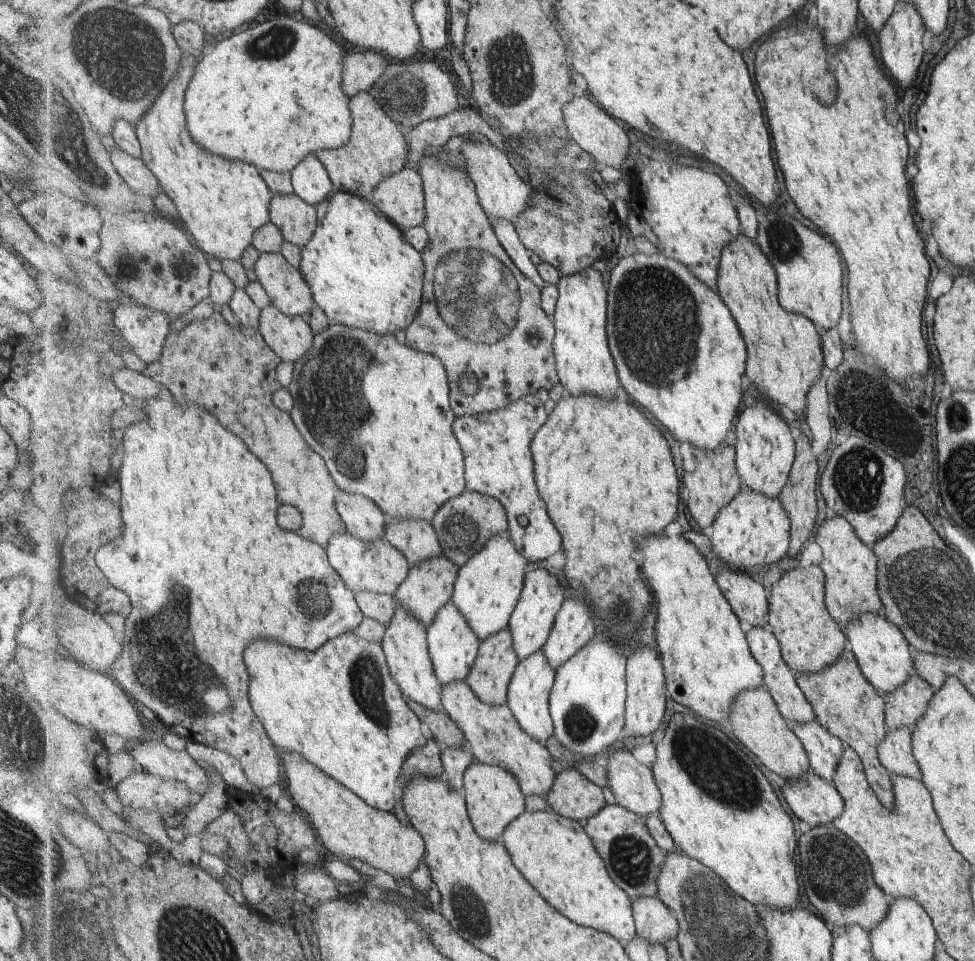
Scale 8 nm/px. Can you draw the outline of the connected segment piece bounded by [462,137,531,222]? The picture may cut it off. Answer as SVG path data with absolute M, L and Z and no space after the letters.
M467 137L462 151L466 158L467 171L475 181L478 197L491 222L495 219L514 221L514 218L527 208L531 185L529 182L523 181L523 178L515 172L515 168L511 166L511 162L507 158L506 150L495 146L492 141L481 142L481 140Z

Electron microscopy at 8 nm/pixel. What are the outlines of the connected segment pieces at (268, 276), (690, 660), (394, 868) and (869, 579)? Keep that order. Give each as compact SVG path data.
M282 252L260 254L255 273L275 306L291 316L309 317L316 305L309 283Z
M675 535L669 538L651 536L643 538L641 548L645 550L643 574L655 594L657 602L657 644L666 668L668 694L672 700L694 710L697 714L721 722L730 717L730 708L735 697L744 690L765 686L764 668L751 652L748 636L741 630L739 616L727 597L721 592L717 578L711 574L707 560L701 556L697 546L687 538Z
M302 754L283 755L291 801L312 820L319 833L321 846L336 857L357 858L392 875L398 883L411 876L424 861L426 842L413 826L401 822L393 811L384 811L367 804L357 793L323 772Z
M830 514L818 526L814 540L822 549L819 565L826 574L826 605L841 628L846 630L846 626L863 613L884 613L878 591L878 554L859 538L854 526L845 517Z

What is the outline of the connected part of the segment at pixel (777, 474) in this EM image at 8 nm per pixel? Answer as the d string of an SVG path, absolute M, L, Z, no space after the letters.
M757 401L755 406L742 410L736 430L737 468L743 486L768 497L779 497L797 457L797 440L793 438L787 420L779 412L771 410L767 402Z

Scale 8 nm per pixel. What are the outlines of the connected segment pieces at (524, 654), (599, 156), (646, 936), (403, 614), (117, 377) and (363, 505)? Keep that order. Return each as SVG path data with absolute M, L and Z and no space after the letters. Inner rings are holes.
M535 569L526 574L522 597L510 620L514 647L521 661L543 649L550 640L553 624L558 617L557 612L562 609L561 604L565 604L565 600L565 590L557 575L551 574L547 569Z
M577 93L570 103L564 106L564 114L570 136L574 138L579 146L592 154L601 166L611 166L620 169L623 162L629 158L629 152L634 143L634 136L624 130L602 106L597 106L587 95Z
M645 895L636 898L633 903L638 940L644 941L646 944L666 944L668 940L677 938L680 931L678 918L659 896L650 897Z
M394 597L394 603L396 606L394 617L382 640L392 675L402 688L405 698L411 697L430 709L443 711L442 688L444 684L439 680L430 655L429 628L411 611L408 611L397 597Z
M127 367L117 371L111 377L114 383L133 399L144 398L149 401L151 398L157 398L162 386L145 376L145 374Z
M338 490L336 507L354 537L372 543L385 537L387 514L371 498L361 493Z

